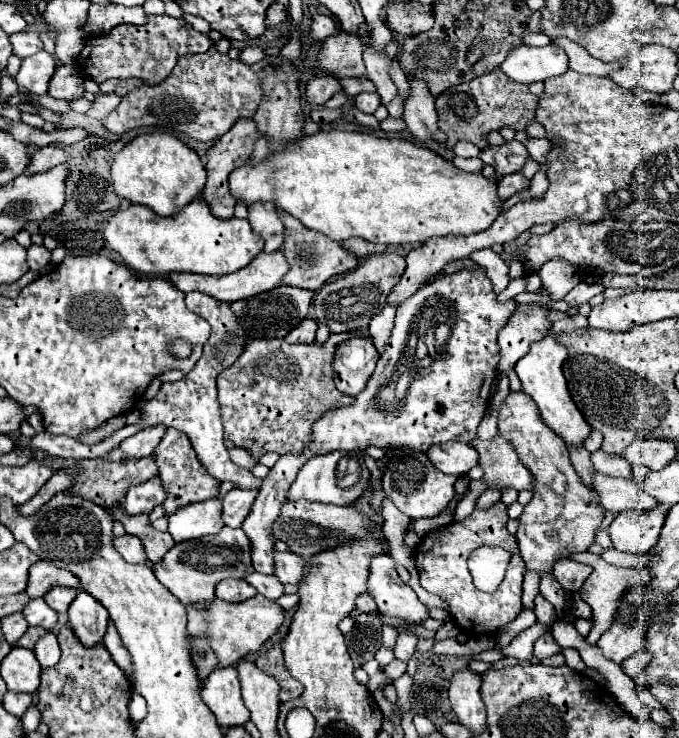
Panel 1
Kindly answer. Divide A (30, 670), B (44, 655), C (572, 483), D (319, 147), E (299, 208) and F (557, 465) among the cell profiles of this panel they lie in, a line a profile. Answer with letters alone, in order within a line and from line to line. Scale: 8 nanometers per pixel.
A
B
C F
D E

